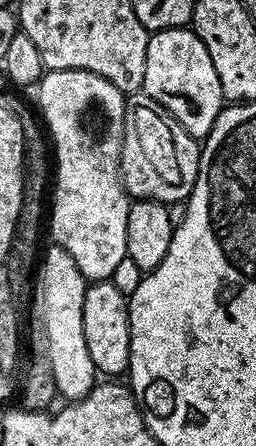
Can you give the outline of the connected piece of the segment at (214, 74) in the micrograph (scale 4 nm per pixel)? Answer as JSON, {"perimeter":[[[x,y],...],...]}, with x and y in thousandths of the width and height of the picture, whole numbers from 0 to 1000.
{"perimeter":[[[734,58],[652,63],[582,78],[555,206],[598,233],[629,233],[742,303],[770,309],[820,300],[852,256],[883,238],[852,157],[836,157],[805,103]]]}

